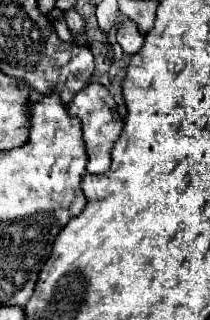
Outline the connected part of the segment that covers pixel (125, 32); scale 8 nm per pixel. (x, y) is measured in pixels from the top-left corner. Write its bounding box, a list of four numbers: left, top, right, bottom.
[117,20,143,54]

